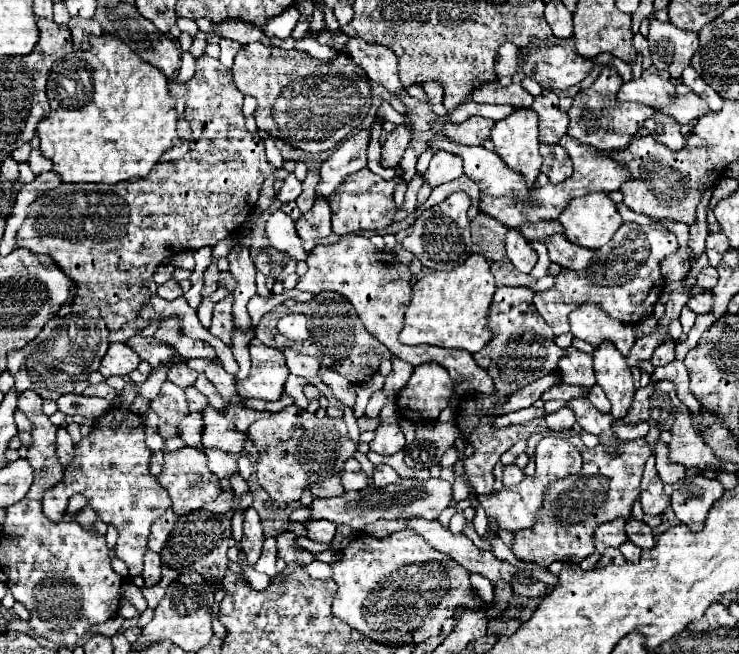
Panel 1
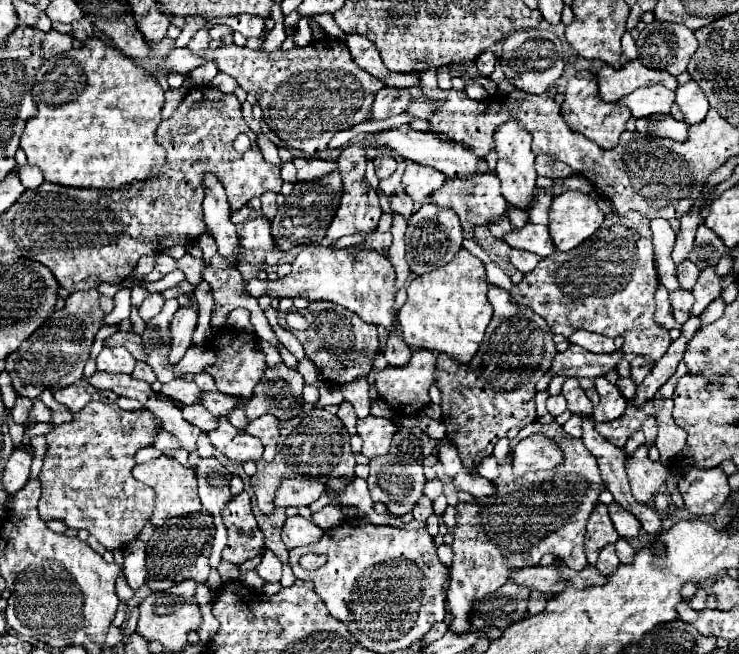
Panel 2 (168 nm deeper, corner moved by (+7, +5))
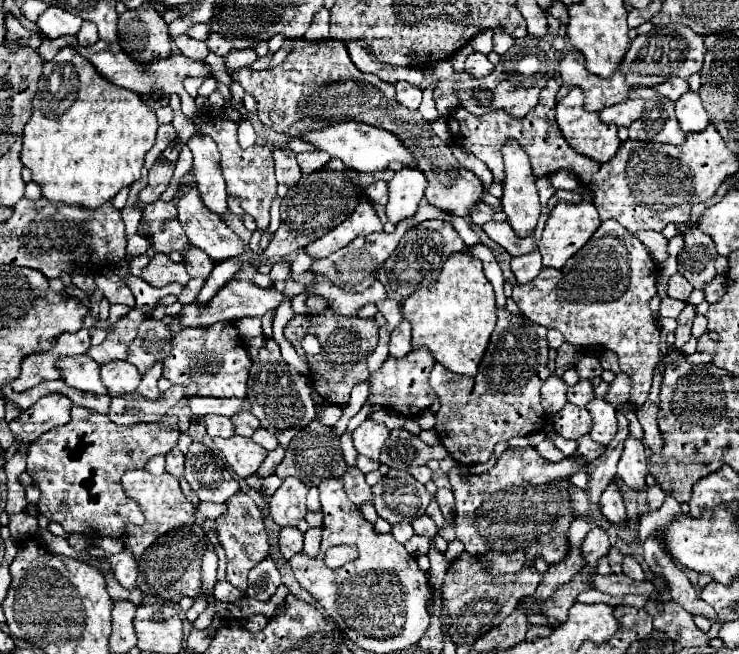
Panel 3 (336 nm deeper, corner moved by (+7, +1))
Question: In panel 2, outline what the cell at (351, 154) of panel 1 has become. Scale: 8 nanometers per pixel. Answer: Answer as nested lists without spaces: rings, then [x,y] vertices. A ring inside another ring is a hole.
[[[382,87],[372,105],[372,117],[370,119],[386,119],[390,115],[406,113],[410,107],[410,93],[408,89],[396,89],[396,87]]]

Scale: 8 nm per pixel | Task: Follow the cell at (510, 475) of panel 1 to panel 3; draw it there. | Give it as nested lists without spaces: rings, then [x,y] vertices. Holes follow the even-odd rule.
[[[510,447],[502,453],[496,465],[482,473],[470,475],[468,479],[460,479],[458,467],[450,469],[450,483],[452,493],[456,497],[456,515],[454,515],[454,531],[456,539],[464,545],[464,551],[470,553],[476,561],[488,569],[490,577],[502,575],[516,575],[526,567],[534,567],[536,559],[544,559],[548,565],[564,561],[568,555],[568,529],[574,521],[572,499],[568,493],[570,481],[568,475],[586,471],[586,461],[578,455],[566,457],[560,463],[550,463],[536,453],[534,447]]]

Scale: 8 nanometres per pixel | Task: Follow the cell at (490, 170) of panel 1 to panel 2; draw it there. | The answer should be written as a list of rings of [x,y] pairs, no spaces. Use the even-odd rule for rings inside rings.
[[[400,125],[400,127],[394,127],[394,129],[388,129],[388,131],[380,131],[376,133],[370,143],[370,147],[386,147],[390,151],[396,151],[402,159],[410,159],[418,165],[430,165],[434,169],[438,169],[440,173],[444,173],[446,177],[472,177],[472,173],[480,171],[488,171],[486,167],[486,161],[476,157],[470,149],[464,149],[464,145],[456,145],[454,141],[440,141],[434,133],[422,133],[422,131],[416,131],[412,129],[410,125]]]

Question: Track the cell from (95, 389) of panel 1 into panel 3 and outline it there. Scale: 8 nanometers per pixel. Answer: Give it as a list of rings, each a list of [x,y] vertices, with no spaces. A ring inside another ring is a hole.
[[[50,393],[10,421],[10,429],[20,443],[30,443],[52,427],[66,425],[70,421],[72,405],[72,399],[66,395]]]

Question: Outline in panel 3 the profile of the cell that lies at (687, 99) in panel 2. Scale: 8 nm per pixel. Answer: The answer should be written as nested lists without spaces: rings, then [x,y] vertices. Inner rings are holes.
[[[694,91],[684,93],[684,97],[680,97],[676,101],[676,117],[680,123],[680,129],[684,133],[690,131],[702,131],[710,121],[708,121],[708,113],[700,101],[700,95]]]

